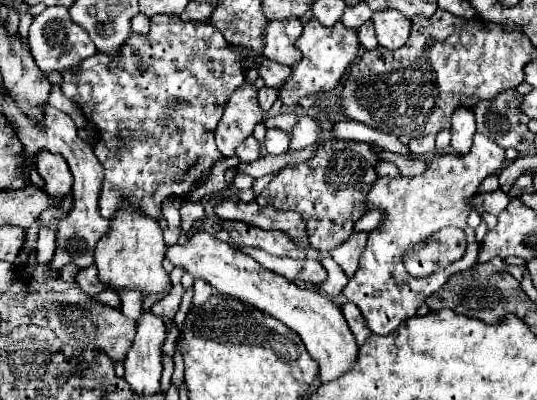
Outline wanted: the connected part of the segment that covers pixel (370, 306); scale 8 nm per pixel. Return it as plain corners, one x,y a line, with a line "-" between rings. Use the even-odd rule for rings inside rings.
476,132
474,144
468,154
434,154
426,170
418,176
382,176
372,182
370,192
366,196
366,210
380,210
384,212
386,220
368,234
366,250
360,256
360,266
356,274
350,278
346,288
342,290
348,302
354,302
362,316
368,322
368,328
376,334
390,334
394,332
404,320
416,316
416,310
428,296
432,296
444,282
460,272
468,270
468,266
476,264
478,256
478,242
474,238
474,230
466,224
468,214
472,208
472,198
478,194
478,186
490,174
496,174
504,164
504,148
496,142
486,138
484,134
-
446,226
458,226
468,236
468,248
460,262
454,262
444,272
434,272
428,278
412,278
404,264
404,252
424,242
430,234
438,232

